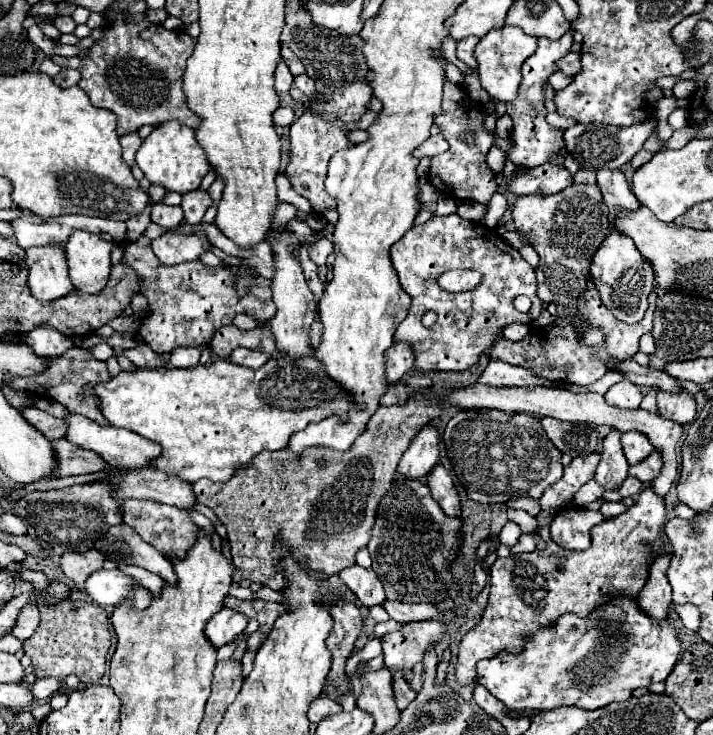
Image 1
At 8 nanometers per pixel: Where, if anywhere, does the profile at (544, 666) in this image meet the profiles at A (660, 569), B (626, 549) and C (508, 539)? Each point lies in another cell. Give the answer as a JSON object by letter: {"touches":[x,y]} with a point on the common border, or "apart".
{"A":{"touches":[646,613]},"B":{"touches":[544,627]},"C":"apart"}

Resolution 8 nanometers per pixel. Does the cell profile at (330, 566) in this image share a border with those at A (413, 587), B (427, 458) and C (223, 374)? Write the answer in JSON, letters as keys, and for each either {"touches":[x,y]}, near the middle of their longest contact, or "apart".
{"A":{"touches":[377,511]},"B":{"touches":[408,446]},"C":{"touches":[239,468]}}

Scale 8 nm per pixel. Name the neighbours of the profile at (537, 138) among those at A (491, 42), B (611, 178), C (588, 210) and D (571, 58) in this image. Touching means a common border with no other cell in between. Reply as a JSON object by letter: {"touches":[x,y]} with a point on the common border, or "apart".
{"A":{"touches":[521,72]},"B":"apart","C":"apart","D":{"touches":[560,59]}}

